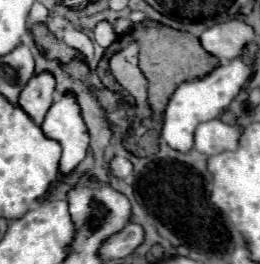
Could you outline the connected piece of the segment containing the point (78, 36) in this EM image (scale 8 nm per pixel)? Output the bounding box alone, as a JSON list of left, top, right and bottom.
[62,28,94,60]

